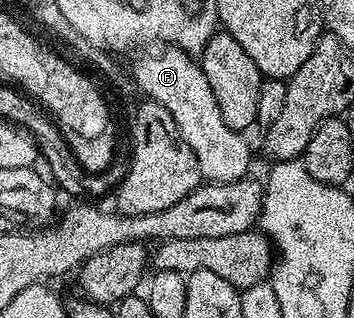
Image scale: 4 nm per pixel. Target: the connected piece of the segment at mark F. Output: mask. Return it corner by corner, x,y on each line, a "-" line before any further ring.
155,46
135,64
133,84
146,99
157,102
173,114
181,138
189,142
193,158
197,158
200,177
213,184
237,182
248,175
251,168
251,148
246,144
244,133
229,130
213,90
203,73
202,63
193,58
192,53
172,46

